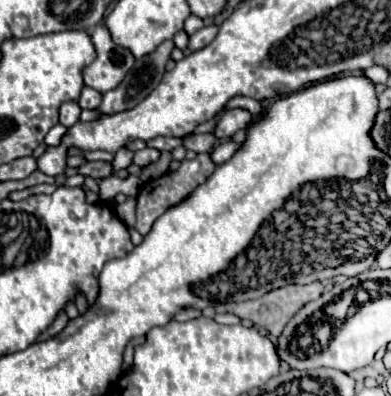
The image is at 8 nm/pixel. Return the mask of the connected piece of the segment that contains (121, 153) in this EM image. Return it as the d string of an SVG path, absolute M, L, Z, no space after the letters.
M119 148L115 152L115 158L113 158L113 174L117 174L123 168L127 168L131 164L131 160L133 160L133 152L127 150L127 148Z

